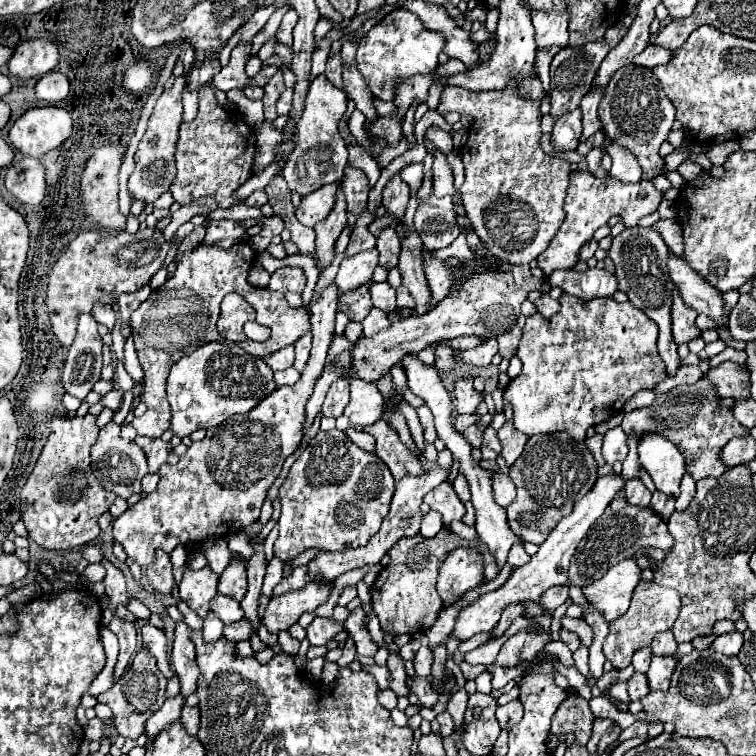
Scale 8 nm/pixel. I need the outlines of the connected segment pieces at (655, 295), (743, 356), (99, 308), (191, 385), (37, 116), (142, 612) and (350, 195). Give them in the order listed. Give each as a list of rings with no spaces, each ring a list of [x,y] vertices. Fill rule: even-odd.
[[[633,226],[633,228],[625,228],[619,236],[613,238],[613,246],[607,252],[609,258],[615,262],[615,276],[619,280],[619,290],[623,290],[629,296],[629,302],[637,308],[641,308],[657,326],[659,326],[659,356],[667,366],[667,374],[673,376],[679,368],[679,354],[677,354],[677,344],[671,336],[671,290],[675,288],[675,284],[669,280],[667,274],[667,244],[663,242],[663,238],[659,236],[659,232],[655,232],[653,228],[641,228],[641,226]]]
[[[727,347],[724,352],[719,353],[718,355],[714,357],[709,357],[704,350],[702,350],[700,353],[698,353],[699,360],[709,360],[710,367],[713,368],[715,366],[718,366],[724,361],[730,360],[733,362],[738,363],[745,363],[747,360],[747,353],[745,350],[739,351],[736,349],[733,349],[731,347]]]
[[[97,302],[93,306],[93,316],[99,324],[105,324],[109,330],[115,326],[115,314],[113,314],[113,308],[109,304],[103,304],[103,302]]]
[[[209,342],[205,346],[199,346],[195,352],[177,360],[169,372],[167,400],[171,404],[171,430],[183,438],[183,436],[189,436],[191,432],[195,432],[199,428],[217,426],[233,414],[249,412],[265,396],[269,396],[269,392],[273,392],[275,388],[277,386],[273,382],[273,370],[263,358],[247,356],[247,352],[233,342]]]
[[[37,106],[19,116],[7,136],[11,148],[39,158],[57,148],[71,134],[71,116],[59,106]]]
[[[129,598],[129,606],[127,606],[127,610],[131,610],[135,616],[139,616],[139,618],[143,618],[143,620],[147,620],[149,618],[149,608],[141,602],[141,600],[137,600],[137,598]]]
[[[347,166],[345,168],[345,176],[343,176],[343,184],[341,184],[341,190],[347,198],[347,210],[355,216],[363,214],[367,210],[367,194],[369,194],[369,180],[367,176],[357,170],[357,168],[351,168]]]

